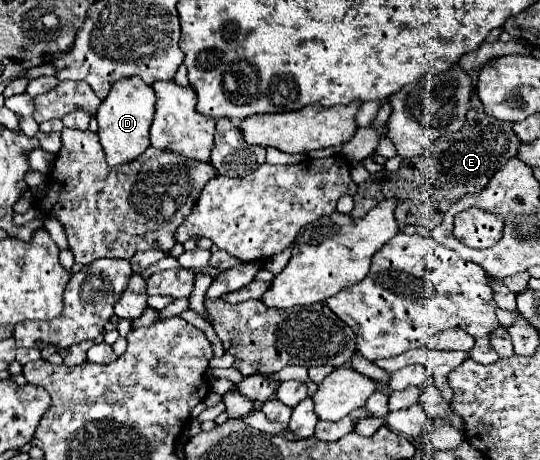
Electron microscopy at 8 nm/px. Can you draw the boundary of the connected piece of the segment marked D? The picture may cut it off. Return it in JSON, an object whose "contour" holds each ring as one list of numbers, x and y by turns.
{"contour":[[127,77,115,83,111,93,97,109,97,123,99,123,99,139,103,151,107,155,107,163,111,167,129,163,137,159,149,147,149,127,155,113,155,93,153,87,147,85,139,77]]}

